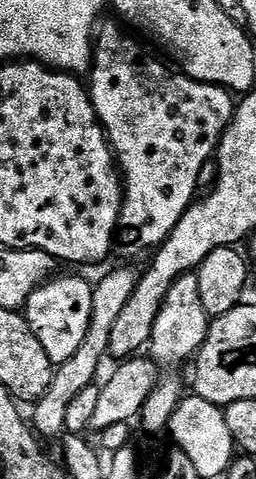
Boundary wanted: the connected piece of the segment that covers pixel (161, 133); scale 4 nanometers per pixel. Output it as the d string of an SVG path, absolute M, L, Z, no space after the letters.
M108 25L105 29L103 26L99 30L98 48L90 73L90 96L94 111L108 136L108 143L116 155L124 183L124 205L120 208L118 229L122 237L124 233L125 251L136 257L143 249L152 251L163 245L170 231L174 231L178 219L182 219L182 215L193 205L204 164L215 158L220 136L234 116L234 97L220 85L196 81L175 68L167 69L152 57L139 57L135 47L124 41L124 33L119 29L121 26L116 25Z

